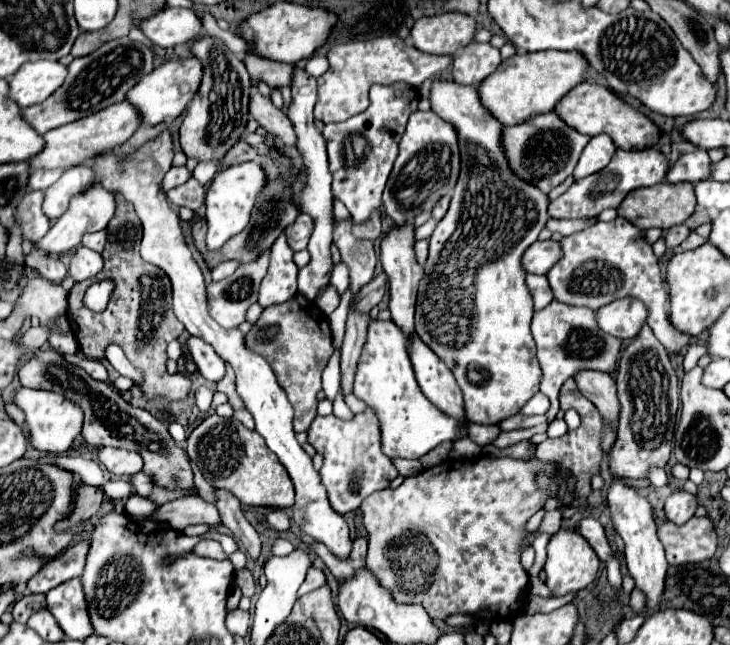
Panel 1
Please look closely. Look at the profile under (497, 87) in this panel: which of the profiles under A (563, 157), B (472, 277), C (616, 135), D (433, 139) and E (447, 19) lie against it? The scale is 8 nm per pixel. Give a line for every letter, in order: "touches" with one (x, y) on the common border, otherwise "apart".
A: touches (528, 119)
B: touches (486, 109)
C: touches (566, 93)
D: apart
E: apart

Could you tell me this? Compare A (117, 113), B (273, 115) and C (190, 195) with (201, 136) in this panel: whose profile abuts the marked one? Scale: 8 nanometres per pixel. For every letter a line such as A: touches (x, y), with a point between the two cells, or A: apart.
A: apart
B: touches (248, 104)
C: apart

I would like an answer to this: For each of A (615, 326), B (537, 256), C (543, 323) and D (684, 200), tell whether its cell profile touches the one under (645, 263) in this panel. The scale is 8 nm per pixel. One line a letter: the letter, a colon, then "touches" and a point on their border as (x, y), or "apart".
A: touches (628, 297)
B: touches (558, 259)
C: touches (573, 304)
D: touches (631, 222)

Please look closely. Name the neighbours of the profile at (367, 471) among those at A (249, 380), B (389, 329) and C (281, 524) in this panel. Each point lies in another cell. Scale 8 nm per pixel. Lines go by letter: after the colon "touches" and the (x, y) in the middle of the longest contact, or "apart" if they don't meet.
A: touches (327, 498)
B: touches (380, 433)
C: apart

